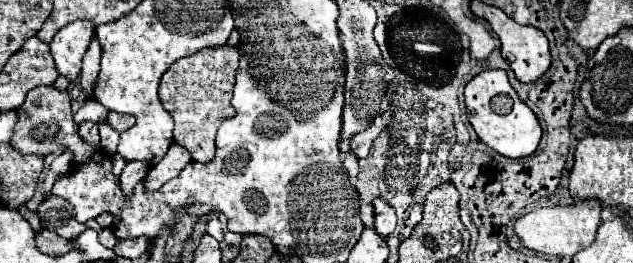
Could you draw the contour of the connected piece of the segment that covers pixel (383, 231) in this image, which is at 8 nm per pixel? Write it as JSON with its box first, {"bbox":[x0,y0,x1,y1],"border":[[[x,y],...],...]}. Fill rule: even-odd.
{"bbox":[373,198,395,238],"border":[[[375,198],[373,208],[375,208],[375,230],[381,238],[387,238],[395,230],[395,210],[383,198]]]}

